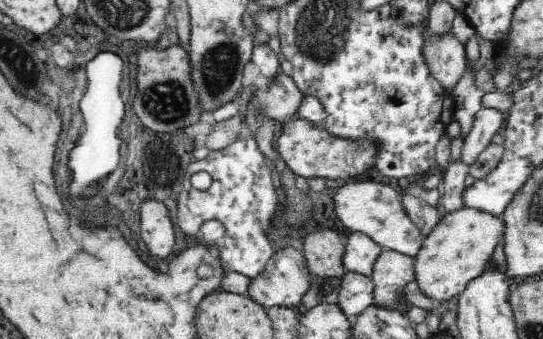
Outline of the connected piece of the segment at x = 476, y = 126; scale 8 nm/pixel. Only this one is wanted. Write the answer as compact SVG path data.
M482 107L475 115L473 126L463 140L461 149L461 159L469 168L477 156L487 148L487 145L493 142L493 136L497 130L502 128L503 114L495 108Z

